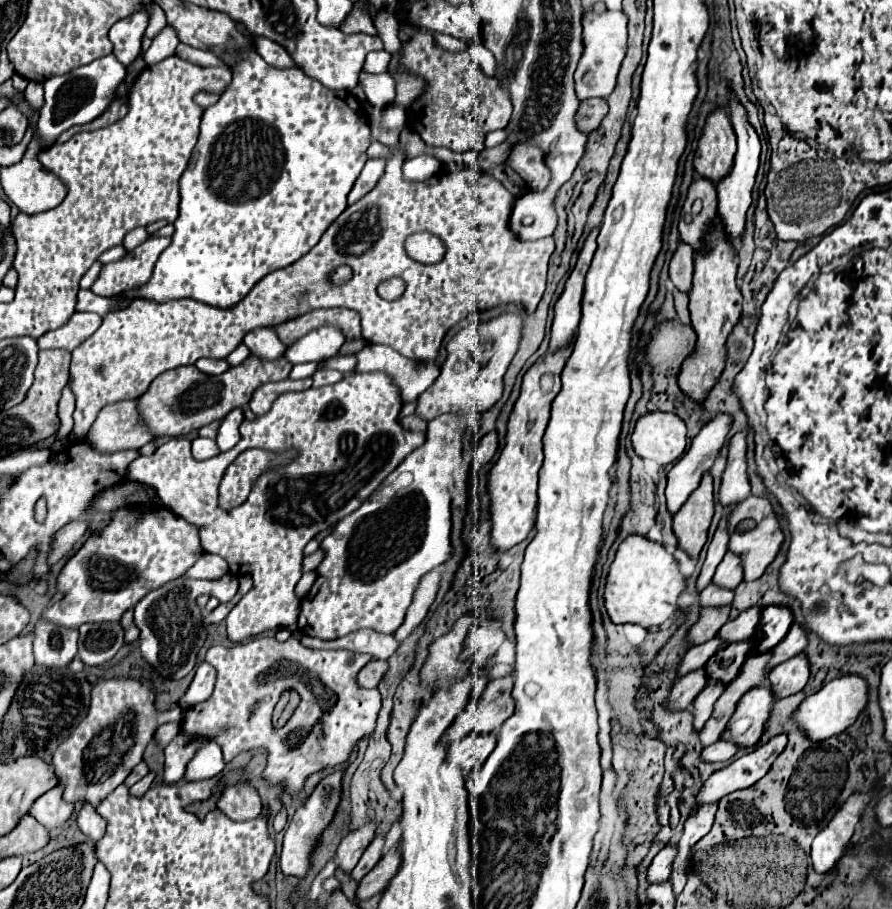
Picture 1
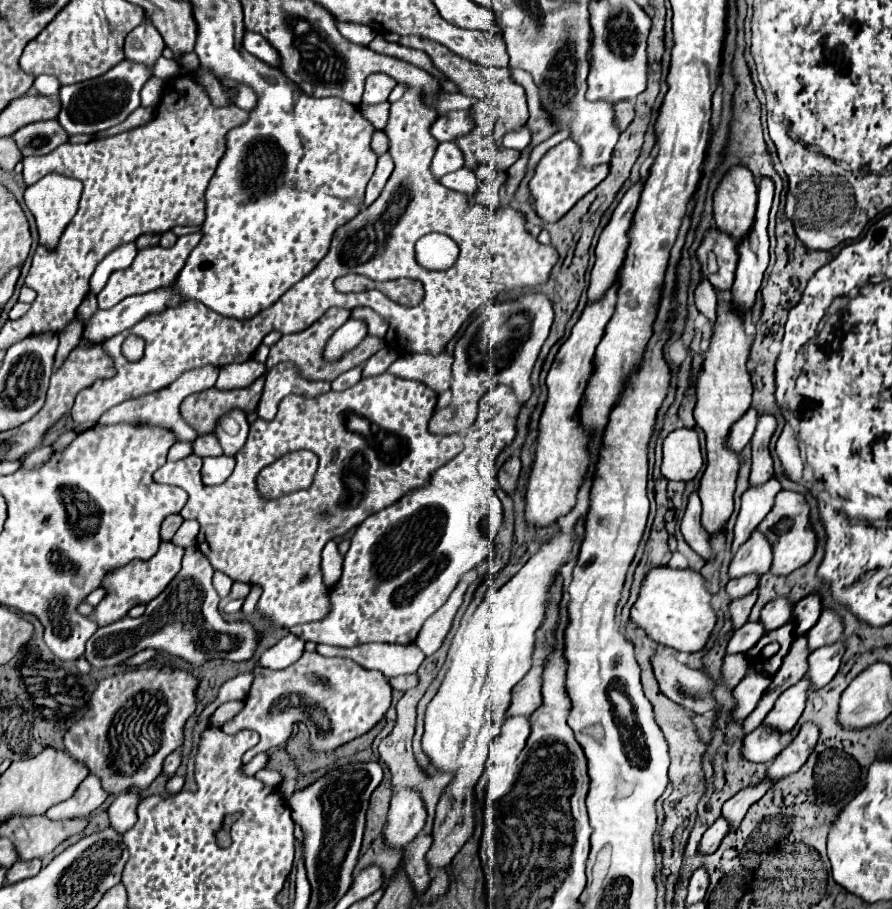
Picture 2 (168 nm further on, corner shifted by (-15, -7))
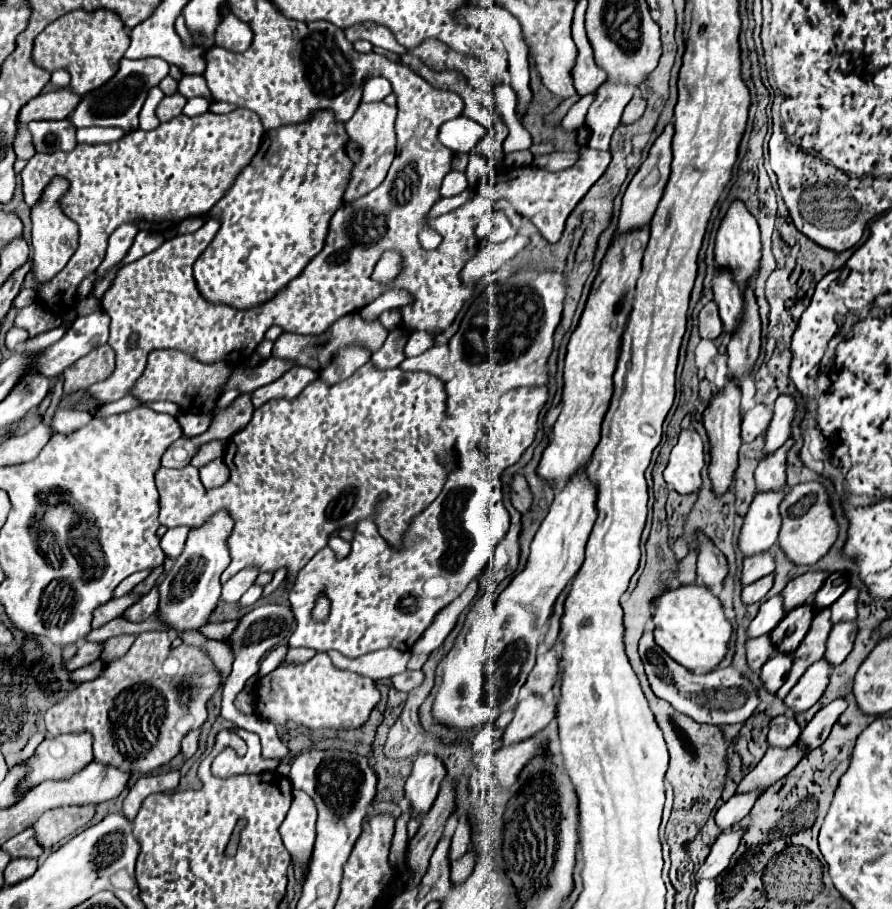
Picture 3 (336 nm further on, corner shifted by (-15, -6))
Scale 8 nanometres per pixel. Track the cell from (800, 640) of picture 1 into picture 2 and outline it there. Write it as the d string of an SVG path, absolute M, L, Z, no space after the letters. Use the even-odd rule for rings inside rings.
M824 610L822 616L818 618L816 626L812 630L808 630L806 636L808 636L808 648L810 648L810 652L814 652L816 648L822 648L822 646L828 646L828 644L834 644L840 640L842 622L834 610Z

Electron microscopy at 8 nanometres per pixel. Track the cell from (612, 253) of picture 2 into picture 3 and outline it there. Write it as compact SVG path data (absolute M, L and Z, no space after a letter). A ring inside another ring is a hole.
M668 123L662 131L662 135L654 141L646 161L640 165L638 173L632 177L632 181L628 183L628 189L624 193L624 199L622 199L622 213L620 213L620 221L618 221L618 233L622 231L628 231L630 227L636 229L640 225L646 225L650 223L654 211L656 211L656 205L662 197L662 191L664 191L664 185L670 177L670 161L672 161L672 149L670 149L670 143L672 143L672 135L674 135L674 123Z

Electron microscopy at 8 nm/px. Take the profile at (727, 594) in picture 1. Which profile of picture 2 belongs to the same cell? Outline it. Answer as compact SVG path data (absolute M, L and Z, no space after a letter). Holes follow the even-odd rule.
M754 574L730 580L726 584L726 594L730 600L738 600L738 598L744 598L744 594L748 596L756 588L756 584L758 584L758 576L754 576Z

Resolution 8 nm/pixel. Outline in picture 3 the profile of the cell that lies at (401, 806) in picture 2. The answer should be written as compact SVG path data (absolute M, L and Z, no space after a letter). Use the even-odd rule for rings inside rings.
M432 753L416 757L412 775L406 781L406 799L412 807L412 817L430 811L444 777L446 777L446 765L442 763L440 757Z

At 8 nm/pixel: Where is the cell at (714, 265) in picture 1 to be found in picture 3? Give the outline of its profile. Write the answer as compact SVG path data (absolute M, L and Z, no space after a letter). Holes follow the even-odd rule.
M728 381L726 389L718 395L712 397L710 407L704 411L704 427L708 431L710 437L710 445L712 445L712 461L710 461L710 479L714 485L716 495L722 495L728 491L730 483L732 483L732 475L738 467L738 449L742 445L740 441L740 389L736 383Z

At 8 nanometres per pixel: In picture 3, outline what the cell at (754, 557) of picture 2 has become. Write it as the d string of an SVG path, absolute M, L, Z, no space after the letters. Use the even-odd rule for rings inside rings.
M784 487L780 491L762 491L754 497L738 539L738 545L746 557L768 551L776 543L780 531L778 507L788 491L790 489Z

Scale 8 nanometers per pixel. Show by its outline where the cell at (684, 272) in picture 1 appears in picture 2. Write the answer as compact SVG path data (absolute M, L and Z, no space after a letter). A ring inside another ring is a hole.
M702 278L694 290L694 300L696 300L696 308L710 320L716 320L716 300L718 300L718 292L712 288L712 284L708 284L706 278Z

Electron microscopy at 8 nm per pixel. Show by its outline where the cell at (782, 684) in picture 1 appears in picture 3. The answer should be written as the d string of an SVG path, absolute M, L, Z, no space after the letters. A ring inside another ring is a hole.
M854 621L852 623L836 623L832 627L830 637L828 637L828 649L824 655L830 665L840 665L848 657L848 653L854 647L856 633L858 633L858 627Z

